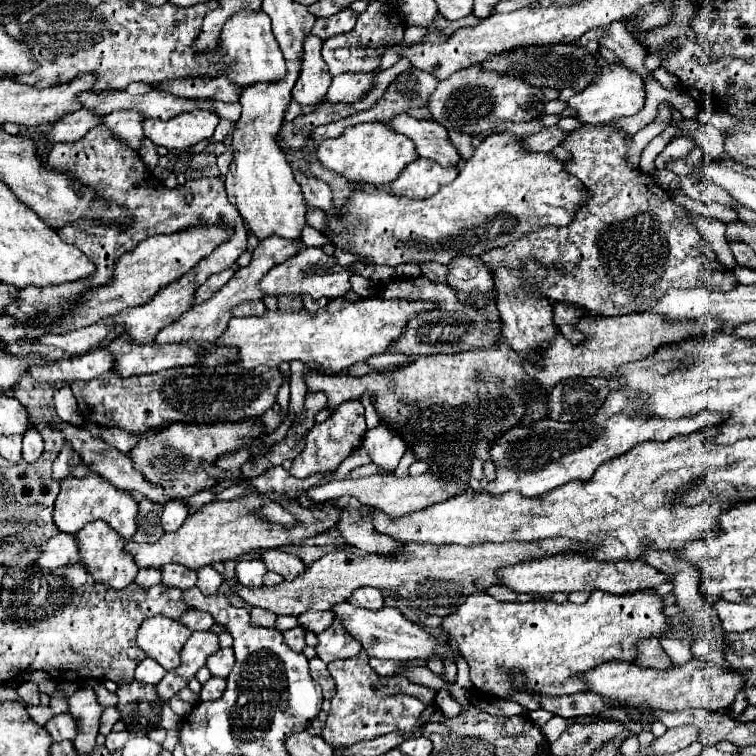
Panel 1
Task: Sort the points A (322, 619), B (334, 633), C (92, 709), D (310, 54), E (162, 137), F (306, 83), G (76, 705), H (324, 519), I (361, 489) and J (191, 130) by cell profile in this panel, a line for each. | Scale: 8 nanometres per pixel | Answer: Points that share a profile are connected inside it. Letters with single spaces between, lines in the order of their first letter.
A
B
C G
D F
E J
H
I

